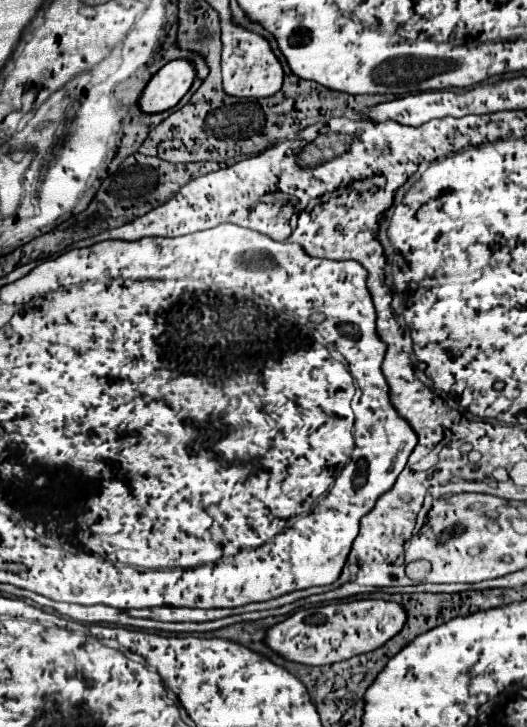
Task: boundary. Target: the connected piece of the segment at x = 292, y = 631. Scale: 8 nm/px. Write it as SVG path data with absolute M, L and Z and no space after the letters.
M352 600L328 606L304 606L284 622L272 626L266 644L280 656L308 664L322 666L348 660L356 654L372 652L394 638L406 624L408 612L402 604L386 600Z

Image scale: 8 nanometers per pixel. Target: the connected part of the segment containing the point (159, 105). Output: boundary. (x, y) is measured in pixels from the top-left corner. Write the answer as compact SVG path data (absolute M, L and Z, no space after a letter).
M172 60L148 82L142 92L140 108L148 114L174 108L196 80L196 68L190 60Z

